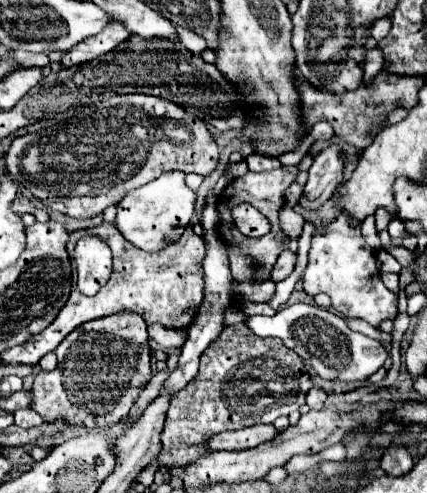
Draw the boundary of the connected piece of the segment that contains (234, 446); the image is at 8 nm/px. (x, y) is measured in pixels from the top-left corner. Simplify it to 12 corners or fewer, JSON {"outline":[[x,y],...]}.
{"outline":[[271,424],[221,432],[209,450],[249,450],[273,440]]}

